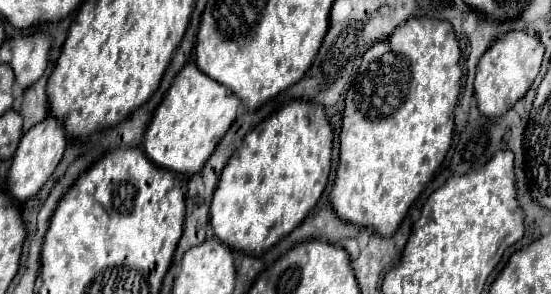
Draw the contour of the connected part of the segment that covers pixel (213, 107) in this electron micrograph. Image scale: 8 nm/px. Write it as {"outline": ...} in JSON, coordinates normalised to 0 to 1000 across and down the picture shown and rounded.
{"outline":[[[343,207],[318,276],[310,282],[307,310],[299,316],[292,357],[285,364],[274,425],[263,452],[263,520],[267,534],[307,582],[350,595],[358,588],[376,534],[390,514],[390,493],[405,473],[430,398],[430,364],[437,357],[434,330],[412,316],[394,276],[372,262],[361,228]]]}

